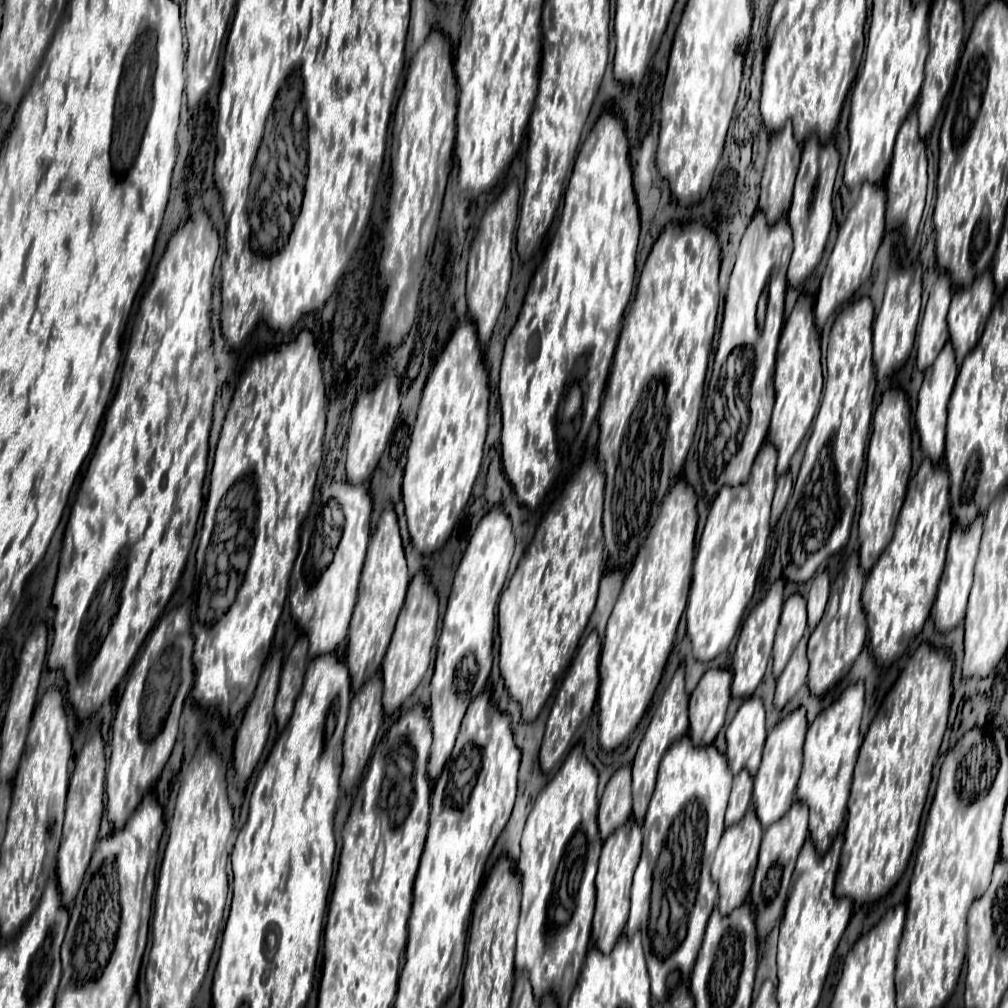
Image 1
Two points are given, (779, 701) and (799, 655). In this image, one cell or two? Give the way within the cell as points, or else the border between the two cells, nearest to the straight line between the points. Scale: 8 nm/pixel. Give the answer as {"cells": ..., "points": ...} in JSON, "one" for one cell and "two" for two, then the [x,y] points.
{"cells":"one","points":[[785,680]]}

